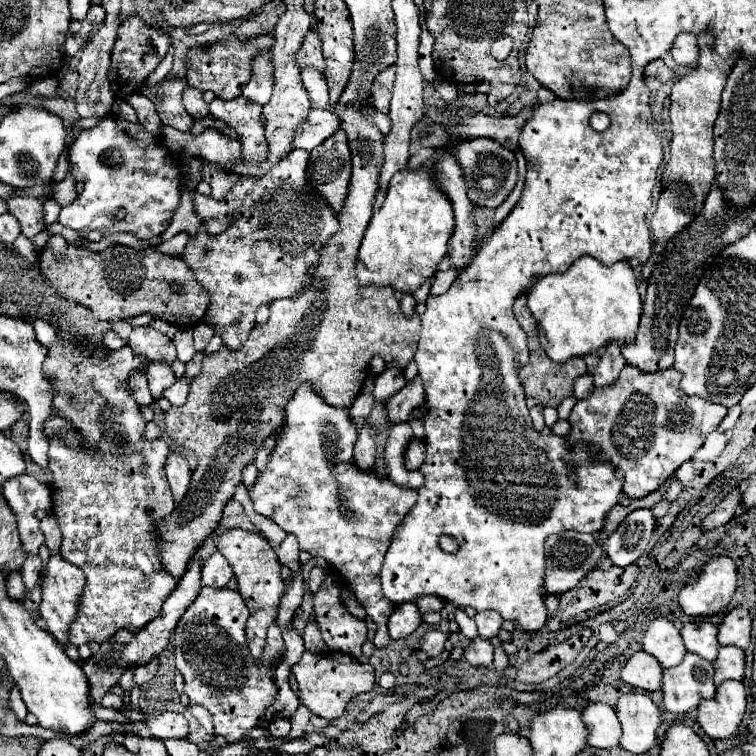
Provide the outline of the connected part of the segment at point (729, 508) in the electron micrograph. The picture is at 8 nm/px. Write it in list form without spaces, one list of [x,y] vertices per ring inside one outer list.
[[[732,490],[704,520],[702,520],[702,530],[708,532],[708,530],[714,530],[714,528],[720,528],[720,526],[726,526],[734,514],[738,510],[738,490]]]

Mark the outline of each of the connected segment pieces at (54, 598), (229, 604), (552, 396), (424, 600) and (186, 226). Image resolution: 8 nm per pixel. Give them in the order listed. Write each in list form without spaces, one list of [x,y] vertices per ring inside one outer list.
[[[50,514],[46,520],[40,522],[40,530],[44,534],[44,546],[50,550],[50,558],[46,564],[46,570],[42,574],[42,604],[40,604],[40,614],[46,620],[46,628],[52,632],[52,636],[60,642],[60,644],[68,644],[66,632],[68,632],[68,624],[74,620],[76,610],[78,610],[78,596],[82,592],[84,586],[84,572],[70,564],[68,560],[62,558],[60,552],[60,526],[56,522],[56,518]]]
[[[202,588],[174,628],[174,658],[176,668],[184,676],[184,692],[192,704],[200,704],[212,714],[214,734],[224,736],[228,744],[240,742],[246,732],[260,726],[266,708],[276,702],[278,686],[274,674],[270,674],[270,658],[286,652],[284,642],[276,642],[276,638],[282,638],[280,628],[272,626],[262,664],[256,664],[246,646],[248,614],[248,606],[236,590]]]
[[[520,294],[514,302],[514,314],[520,322],[520,326],[524,328],[524,332],[528,334],[528,342],[530,342],[530,360],[526,366],[520,368],[518,376],[520,376],[520,382],[522,382],[522,388],[526,392],[526,404],[528,408],[534,408],[538,404],[544,404],[544,406],[560,406],[560,402],[568,396],[574,394],[574,380],[582,374],[588,372],[586,368],[586,362],[584,358],[570,358],[568,362],[564,364],[558,364],[554,360],[550,360],[546,356],[546,352],[542,350],[540,346],[540,340],[538,340],[538,328],[536,328],[536,322],[534,322],[534,316],[530,314],[528,306],[526,306],[526,294]]]
[[[434,595],[422,596],[422,598],[418,598],[416,604],[418,604],[418,610],[422,616],[428,612],[440,612],[443,608],[442,599]]]
[[[194,191],[184,192],[181,196],[180,207],[175,211],[171,225],[159,236],[163,240],[169,240],[177,233],[186,232],[190,238],[196,238],[200,219],[194,208]]]

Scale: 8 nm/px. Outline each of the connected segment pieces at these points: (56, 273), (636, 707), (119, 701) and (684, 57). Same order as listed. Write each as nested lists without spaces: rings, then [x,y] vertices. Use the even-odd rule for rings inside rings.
[[[116,244],[102,252],[92,252],[90,248],[70,246],[64,258],[44,250],[38,258],[38,268],[42,278],[46,278],[62,298],[86,306],[94,318],[106,322],[152,314],[154,318],[176,326],[196,326],[210,304],[208,294],[192,278],[188,266],[174,256],[156,252],[154,248],[136,252],[128,246]],[[174,282],[180,286],[180,292],[172,292],[170,286]]]
[[[642,692],[624,694],[618,700],[616,714],[622,722],[620,746],[632,754],[644,754],[658,744],[658,728],[662,726],[660,708]]]
[[[106,692],[100,704],[102,704],[104,708],[114,708],[114,710],[120,710],[120,708],[124,706],[124,698],[122,698],[122,696],[118,696],[118,694],[114,694],[114,692]]]
[[[680,34],[676,40],[674,40],[674,46],[672,46],[672,58],[682,64],[682,66],[688,66],[688,64],[696,64],[698,62],[698,54],[700,54],[700,48],[698,48],[698,40],[694,34]]]

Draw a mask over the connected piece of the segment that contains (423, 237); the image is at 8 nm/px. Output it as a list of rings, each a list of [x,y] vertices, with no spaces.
[[[426,168],[418,170],[402,170],[394,174],[386,198],[372,214],[372,220],[366,228],[366,234],[360,244],[358,260],[356,260],[356,276],[360,280],[360,286],[392,286],[396,292],[416,292],[428,278],[432,278],[438,270],[440,260],[448,252],[448,240],[454,232],[454,214],[452,204],[444,194],[440,194],[440,188],[432,180],[432,172]]]

